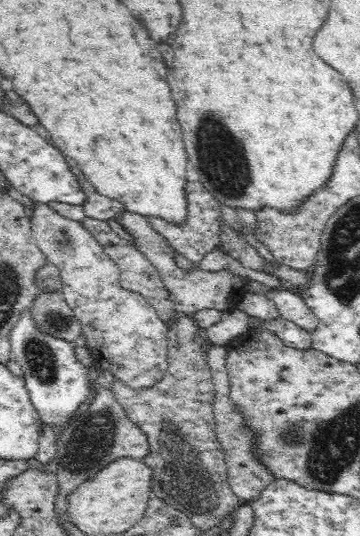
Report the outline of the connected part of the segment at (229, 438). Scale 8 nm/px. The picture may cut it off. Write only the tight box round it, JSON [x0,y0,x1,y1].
[210,370,275,504]

